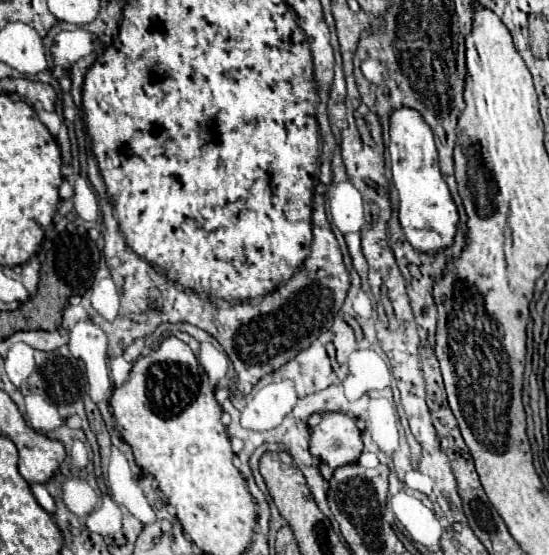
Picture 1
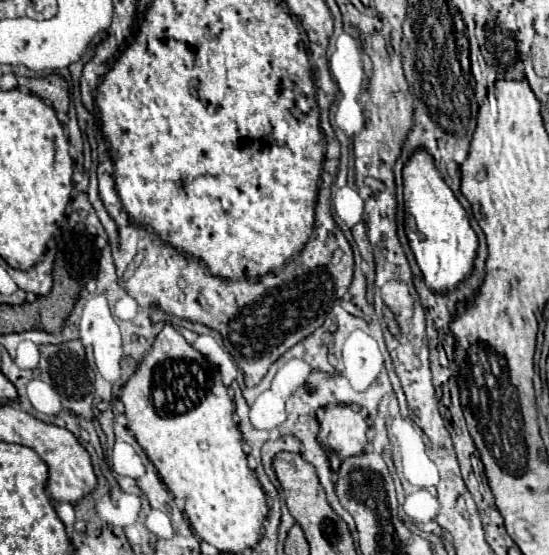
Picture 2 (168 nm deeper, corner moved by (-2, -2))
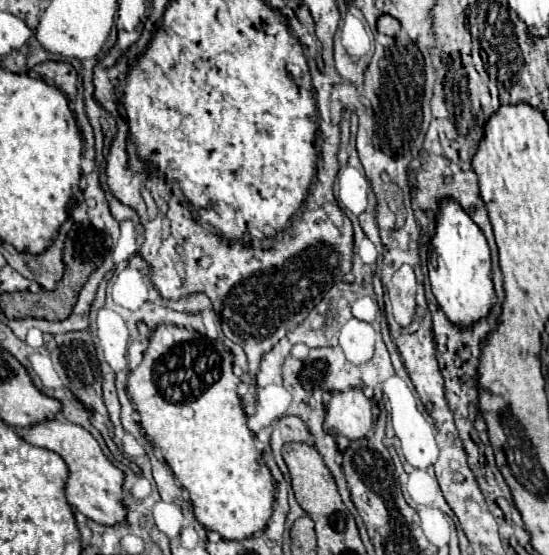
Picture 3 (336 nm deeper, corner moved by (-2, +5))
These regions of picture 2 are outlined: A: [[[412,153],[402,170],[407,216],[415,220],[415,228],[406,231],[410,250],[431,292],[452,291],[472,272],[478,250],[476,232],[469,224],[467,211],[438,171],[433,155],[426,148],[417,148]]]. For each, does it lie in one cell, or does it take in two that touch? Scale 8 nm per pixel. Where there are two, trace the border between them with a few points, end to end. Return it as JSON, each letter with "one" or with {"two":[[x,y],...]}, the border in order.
{"A":"one"}

